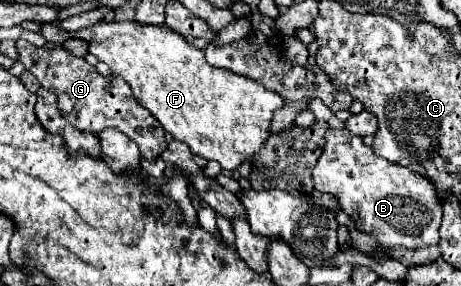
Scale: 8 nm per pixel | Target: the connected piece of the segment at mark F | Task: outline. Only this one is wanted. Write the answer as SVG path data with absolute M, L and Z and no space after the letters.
M99 21L89 29L73 31L71 35L81 37L89 43L89 51L103 63L109 65L115 77L121 77L129 83L135 99L151 111L151 115L163 125L173 139L183 141L191 147L193 155L199 155L207 161L217 161L225 171L235 171L243 161L251 161L255 153L271 137L271 121L275 109L281 109L285 101L267 91L263 85L231 73L229 69L211 67L205 61L205 53L191 47L183 37L173 33L167 25L143 25L137 21Z

